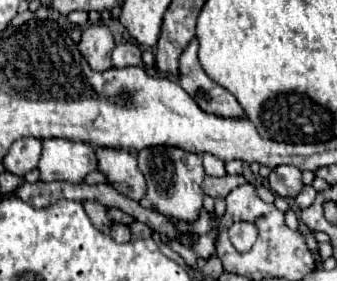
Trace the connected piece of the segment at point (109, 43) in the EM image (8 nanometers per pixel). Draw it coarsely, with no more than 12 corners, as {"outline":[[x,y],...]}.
{"outline":[[105,24],[83,30],[79,50],[93,70],[111,68],[115,42]]}

